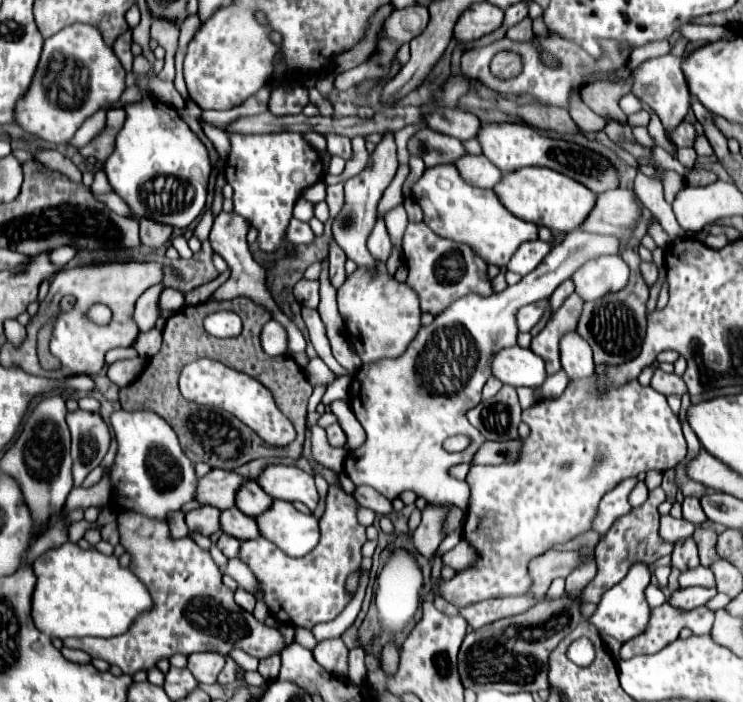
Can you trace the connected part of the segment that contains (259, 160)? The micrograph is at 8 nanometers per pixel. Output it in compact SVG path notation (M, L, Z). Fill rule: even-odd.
M301 133L231 135L231 153L225 161L225 177L233 187L235 213L243 215L259 231L259 245L271 253L285 241L285 229L301 191L323 179L323 165L317 151L305 143Z

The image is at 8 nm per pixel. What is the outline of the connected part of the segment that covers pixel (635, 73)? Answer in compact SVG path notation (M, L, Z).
M663 55L663 57L647 59L637 69L631 71L631 79L633 79L631 93L637 99L641 99L643 103L647 103L651 111L657 113L657 117L663 123L665 135L669 139L671 133L683 123L683 119L685 119L687 111L689 111L689 99L691 99L685 77L683 77L683 71L681 71L681 57Z

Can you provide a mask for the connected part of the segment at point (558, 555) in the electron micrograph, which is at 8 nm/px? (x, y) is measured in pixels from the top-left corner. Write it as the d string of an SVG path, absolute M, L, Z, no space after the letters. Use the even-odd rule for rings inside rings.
M547 551L539 557L535 557L529 563L529 573L533 577L531 593L535 597L543 599L553 579L557 579L557 577L565 579L583 561L585 561L585 557L577 551Z

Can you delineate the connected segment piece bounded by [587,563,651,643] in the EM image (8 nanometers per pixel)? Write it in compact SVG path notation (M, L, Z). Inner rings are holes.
M643 563L633 565L621 583L617 583L615 587L611 587L609 591L603 593L595 613L591 617L587 617L587 621L593 623L601 635L609 635L609 637L617 639L619 643L625 643L625 641L637 637L637 633L643 633L645 625L649 623L649 613L651 613L651 607L645 599L645 589L649 585L649 579L651 579L651 571L647 565L643 565Z

